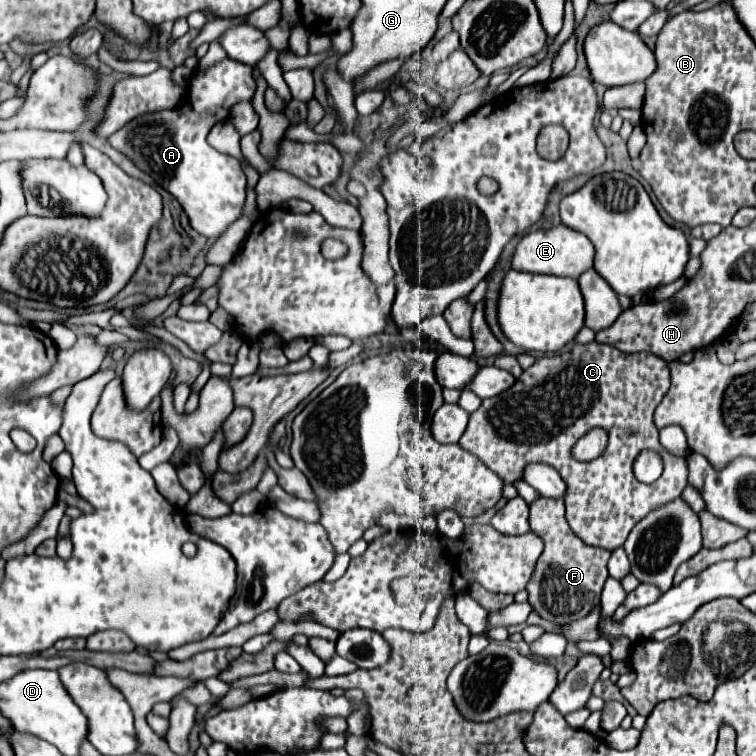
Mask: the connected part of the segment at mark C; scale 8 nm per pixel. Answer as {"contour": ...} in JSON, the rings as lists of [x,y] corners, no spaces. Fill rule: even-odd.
{"contour":[[[587,343],[575,347],[567,353],[543,357],[537,359],[533,367],[525,369],[521,377],[511,385],[507,391],[503,391],[497,397],[483,399],[481,407],[469,415],[469,425],[459,439],[459,445],[473,453],[483,465],[487,465],[491,471],[495,471],[503,483],[515,483],[521,479],[521,469],[529,463],[547,463],[555,467],[563,481],[567,481],[567,523],[575,531],[579,539],[587,545],[595,545],[607,551],[619,549],[629,531],[639,523],[649,509],[655,509],[657,505],[663,505],[665,501],[671,501],[673,497],[679,497],[681,491],[687,487],[687,459],[671,455],[657,437],[657,429],[653,425],[653,413],[657,405],[661,403],[663,395],[669,391],[669,365],[661,357],[639,351],[639,353],[621,353],[619,349],[603,343]],[[601,427],[607,431],[607,447],[601,453],[601,457],[593,461],[577,463],[573,459],[571,449],[573,445],[591,429]],[[643,449],[659,451],[663,457],[665,469],[663,475],[651,483],[639,483],[633,475],[633,461]]]}

